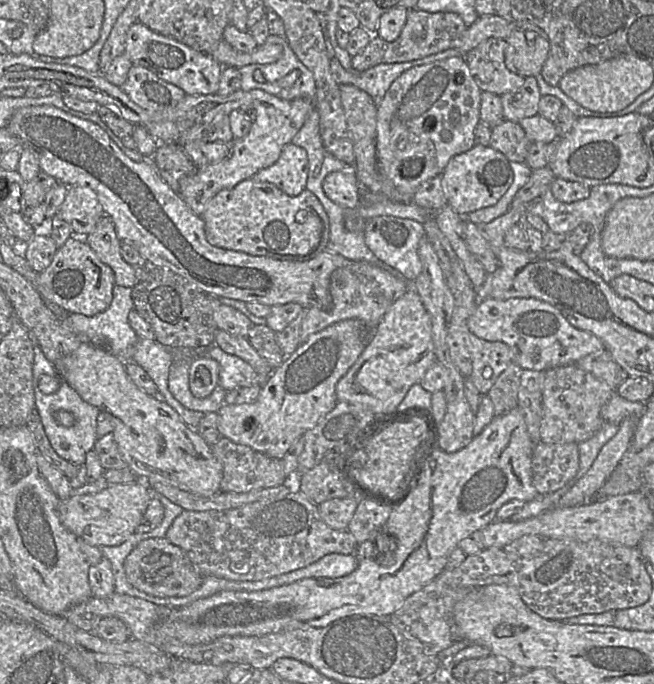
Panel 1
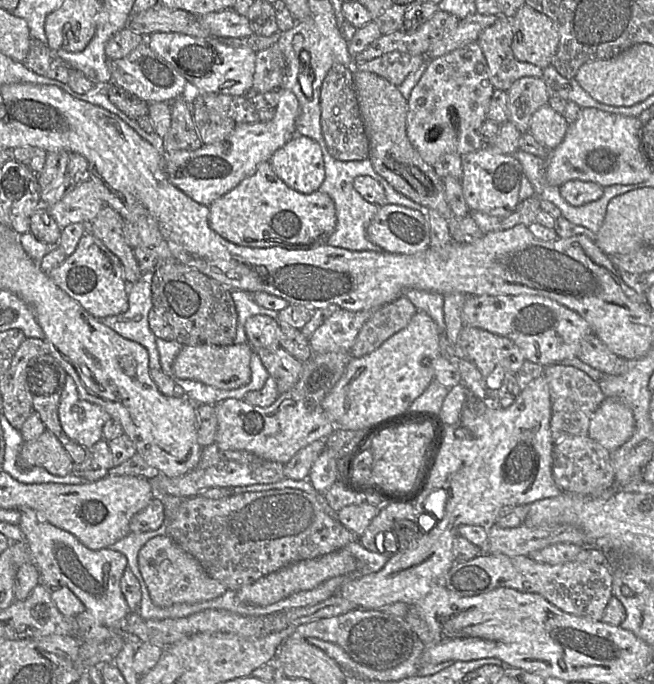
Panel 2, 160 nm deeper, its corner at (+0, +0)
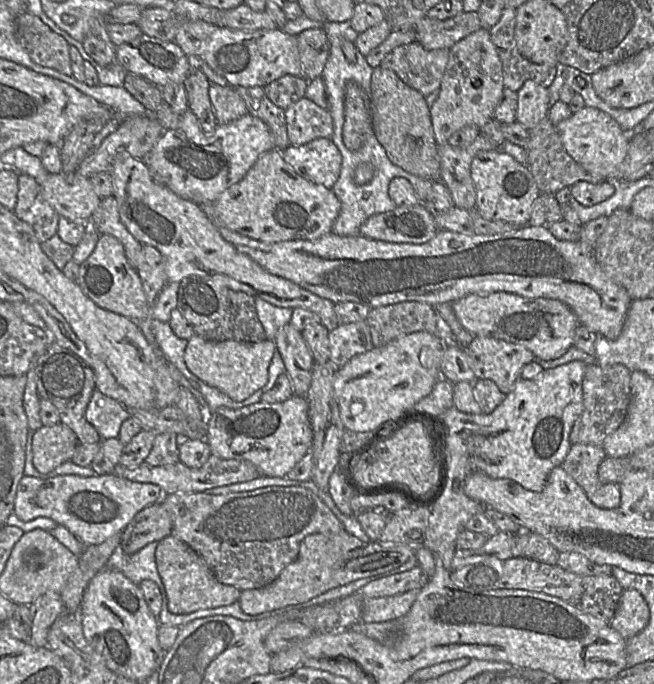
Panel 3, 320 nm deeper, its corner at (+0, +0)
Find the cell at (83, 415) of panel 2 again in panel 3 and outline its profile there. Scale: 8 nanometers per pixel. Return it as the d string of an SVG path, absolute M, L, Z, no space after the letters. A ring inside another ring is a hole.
M95 390L86 409L86 420L92 424L102 440L118 438L122 423L131 411L118 401Z

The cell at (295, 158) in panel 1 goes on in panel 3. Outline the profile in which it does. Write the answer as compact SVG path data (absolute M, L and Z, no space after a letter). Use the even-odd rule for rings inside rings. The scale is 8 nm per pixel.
M316 138L282 151L283 159L305 179L332 188L341 169L342 155L331 138Z

